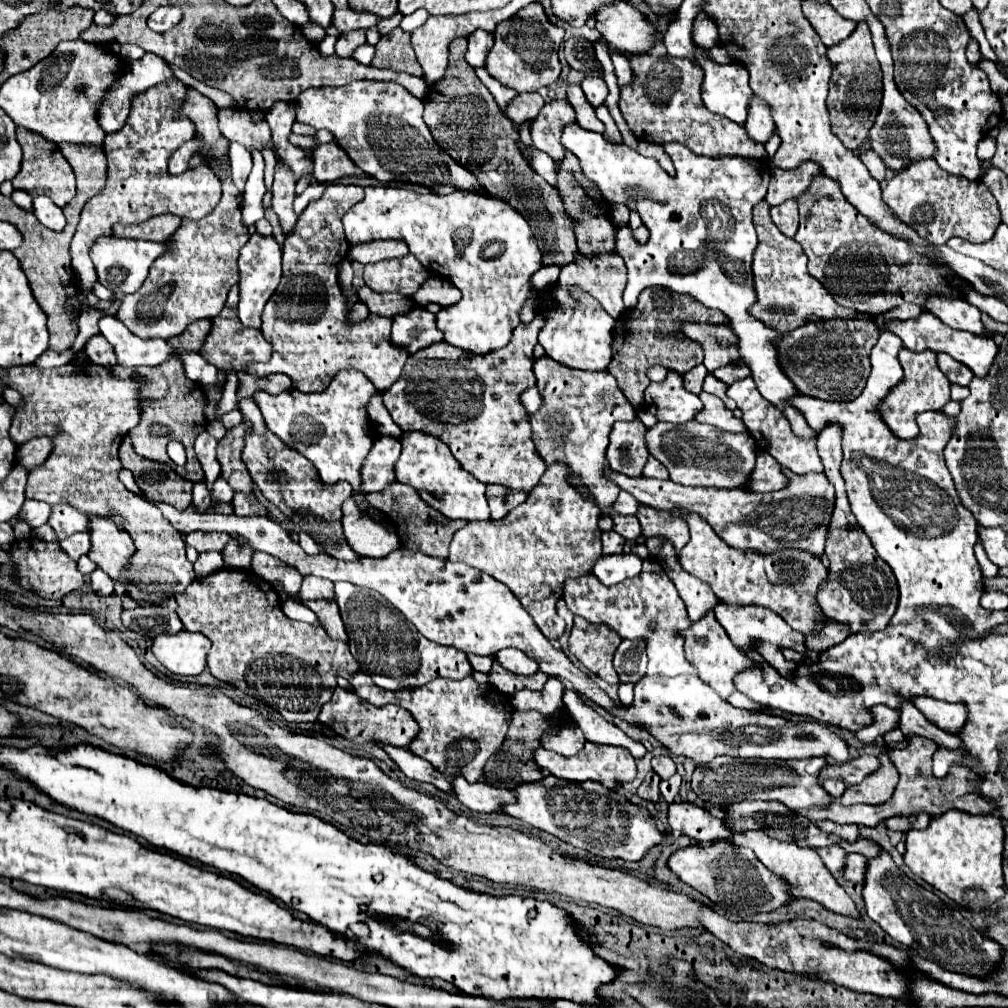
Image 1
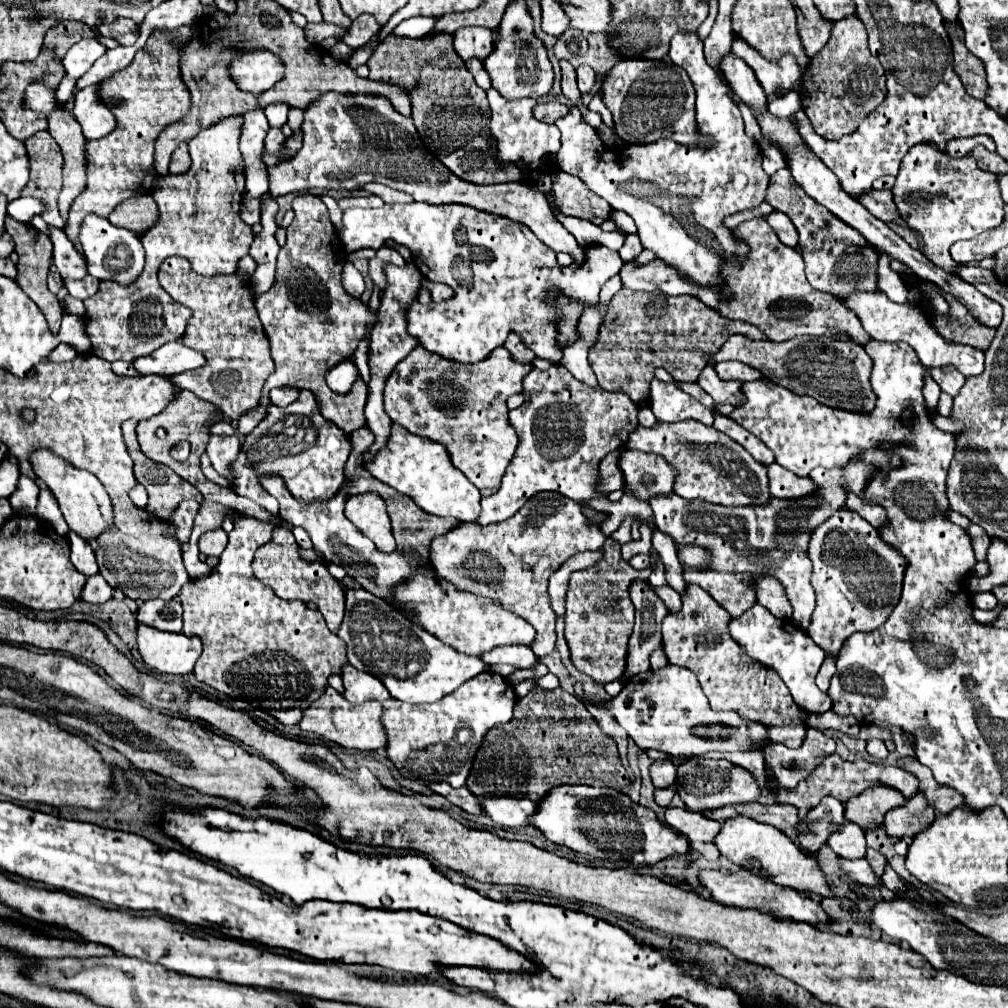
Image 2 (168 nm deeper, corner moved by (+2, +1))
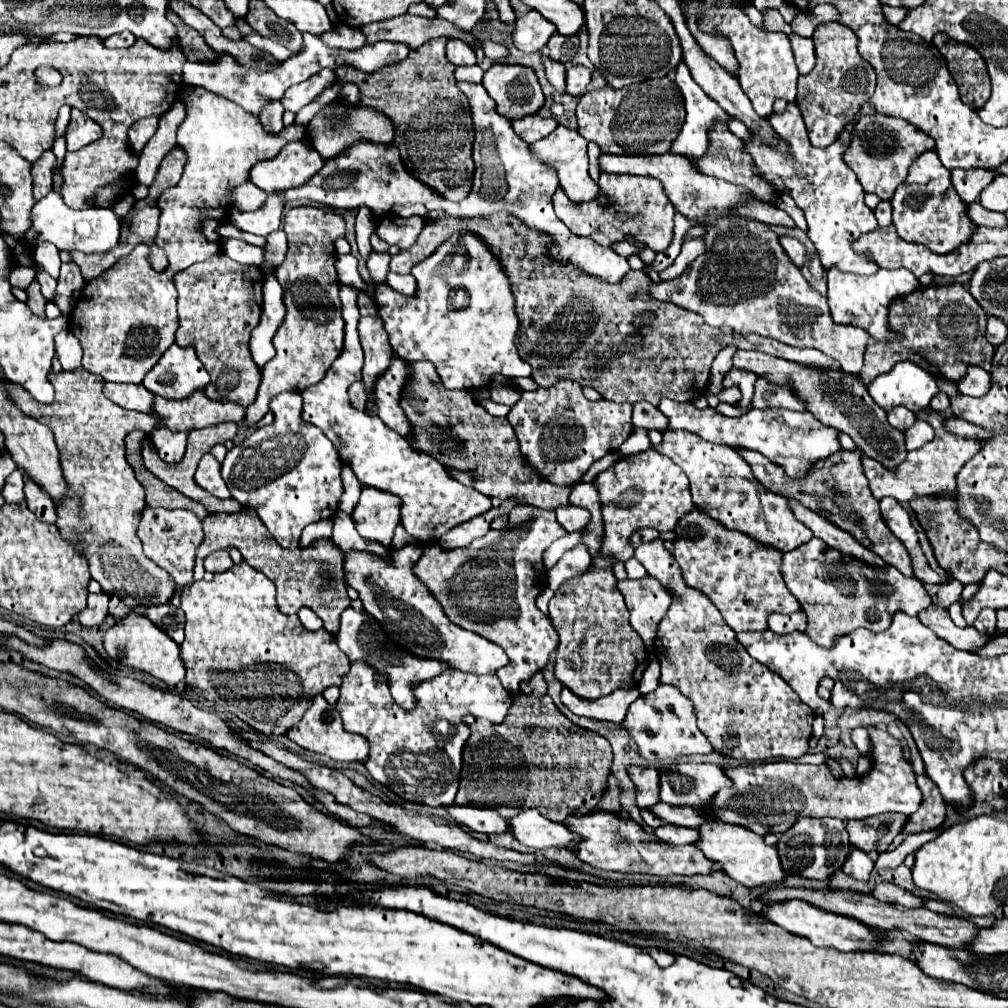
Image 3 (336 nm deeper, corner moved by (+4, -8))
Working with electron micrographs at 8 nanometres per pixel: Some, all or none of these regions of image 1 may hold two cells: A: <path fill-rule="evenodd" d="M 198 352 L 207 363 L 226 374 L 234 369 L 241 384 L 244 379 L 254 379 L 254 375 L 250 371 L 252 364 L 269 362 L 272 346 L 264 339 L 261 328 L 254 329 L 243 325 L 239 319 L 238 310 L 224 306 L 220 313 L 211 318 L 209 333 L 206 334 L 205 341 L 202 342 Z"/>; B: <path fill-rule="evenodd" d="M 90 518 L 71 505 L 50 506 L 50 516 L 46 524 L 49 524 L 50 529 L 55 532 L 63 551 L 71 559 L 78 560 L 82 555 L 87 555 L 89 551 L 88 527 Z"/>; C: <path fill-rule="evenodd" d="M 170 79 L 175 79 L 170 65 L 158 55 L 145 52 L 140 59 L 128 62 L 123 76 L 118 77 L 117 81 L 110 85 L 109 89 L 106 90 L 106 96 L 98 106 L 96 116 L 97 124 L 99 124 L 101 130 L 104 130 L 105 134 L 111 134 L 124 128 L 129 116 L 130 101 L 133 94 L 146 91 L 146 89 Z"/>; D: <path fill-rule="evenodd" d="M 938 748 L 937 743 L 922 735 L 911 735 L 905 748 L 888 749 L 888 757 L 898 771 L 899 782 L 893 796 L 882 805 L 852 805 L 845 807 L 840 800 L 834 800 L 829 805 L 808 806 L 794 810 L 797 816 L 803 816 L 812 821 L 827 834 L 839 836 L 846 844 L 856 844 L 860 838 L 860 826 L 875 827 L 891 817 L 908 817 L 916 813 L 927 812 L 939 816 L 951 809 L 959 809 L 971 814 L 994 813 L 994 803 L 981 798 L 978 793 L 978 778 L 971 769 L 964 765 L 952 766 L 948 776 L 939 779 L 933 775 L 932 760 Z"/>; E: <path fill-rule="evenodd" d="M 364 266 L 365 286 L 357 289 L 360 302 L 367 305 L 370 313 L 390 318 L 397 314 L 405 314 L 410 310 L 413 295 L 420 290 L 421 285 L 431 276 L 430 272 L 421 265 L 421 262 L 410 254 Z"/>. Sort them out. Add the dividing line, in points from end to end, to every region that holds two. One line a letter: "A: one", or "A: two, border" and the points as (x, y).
A: one
B: two, border (87, 533), (79, 531), (60, 540)
C: one
D: two, border (815, 823), (818, 820), (826, 819), (841, 824), (852, 823), (859, 826)
E: two, border (365, 285), (377, 291), (400, 292), (410, 299)

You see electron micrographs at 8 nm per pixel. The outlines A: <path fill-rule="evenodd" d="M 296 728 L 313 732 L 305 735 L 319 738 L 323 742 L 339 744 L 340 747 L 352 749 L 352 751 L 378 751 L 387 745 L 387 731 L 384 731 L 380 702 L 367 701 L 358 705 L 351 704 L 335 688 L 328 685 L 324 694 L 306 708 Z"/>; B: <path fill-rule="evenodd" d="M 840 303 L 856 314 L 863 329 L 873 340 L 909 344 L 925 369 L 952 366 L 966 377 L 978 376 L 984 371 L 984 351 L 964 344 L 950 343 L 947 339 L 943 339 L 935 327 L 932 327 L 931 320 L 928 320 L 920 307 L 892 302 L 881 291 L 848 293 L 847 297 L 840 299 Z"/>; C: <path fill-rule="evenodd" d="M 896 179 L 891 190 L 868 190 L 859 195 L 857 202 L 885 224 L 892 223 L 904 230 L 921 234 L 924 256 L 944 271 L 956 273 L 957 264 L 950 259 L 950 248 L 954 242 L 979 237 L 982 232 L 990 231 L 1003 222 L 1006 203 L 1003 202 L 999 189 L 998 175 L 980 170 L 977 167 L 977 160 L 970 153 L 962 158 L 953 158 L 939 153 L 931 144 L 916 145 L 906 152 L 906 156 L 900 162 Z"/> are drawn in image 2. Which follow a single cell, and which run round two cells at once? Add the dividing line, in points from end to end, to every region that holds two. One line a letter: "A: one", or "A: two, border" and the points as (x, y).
A: one
B: one
C: two, border (891, 190), (893, 201), (900, 217), (920, 233)

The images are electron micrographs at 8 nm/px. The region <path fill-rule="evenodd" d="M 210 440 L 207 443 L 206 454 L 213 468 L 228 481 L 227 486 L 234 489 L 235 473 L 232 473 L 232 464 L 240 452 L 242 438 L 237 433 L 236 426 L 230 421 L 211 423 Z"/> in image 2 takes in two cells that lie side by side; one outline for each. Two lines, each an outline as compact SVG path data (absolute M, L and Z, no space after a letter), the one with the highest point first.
M225 420L216 424L211 423L209 432L210 434L217 434L218 436L229 436L231 434L235 434L237 432L237 428L232 425L230 421Z
M239 433L229 436L210 434L210 440L207 443L206 454L209 457L213 468L221 476L228 481L227 486L234 489L235 473L232 473L232 464L235 463L235 458L240 452L242 438Z

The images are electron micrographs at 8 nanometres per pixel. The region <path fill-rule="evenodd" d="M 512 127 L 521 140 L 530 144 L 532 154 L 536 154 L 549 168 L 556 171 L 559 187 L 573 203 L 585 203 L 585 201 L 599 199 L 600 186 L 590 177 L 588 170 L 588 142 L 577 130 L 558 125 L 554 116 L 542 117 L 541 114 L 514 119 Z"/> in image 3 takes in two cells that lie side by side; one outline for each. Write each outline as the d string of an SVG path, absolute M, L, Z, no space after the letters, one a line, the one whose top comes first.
M535 114L522 119L512 120L512 127L515 134L524 140L527 144L540 141L546 137L558 126L558 121L554 116L542 117L541 114Z
M558 125L548 136L530 144L532 154L536 154L549 168L556 171L559 187L573 203L585 203L585 201L599 199L600 186L590 177L588 170L587 143L587 140L581 137L577 130Z

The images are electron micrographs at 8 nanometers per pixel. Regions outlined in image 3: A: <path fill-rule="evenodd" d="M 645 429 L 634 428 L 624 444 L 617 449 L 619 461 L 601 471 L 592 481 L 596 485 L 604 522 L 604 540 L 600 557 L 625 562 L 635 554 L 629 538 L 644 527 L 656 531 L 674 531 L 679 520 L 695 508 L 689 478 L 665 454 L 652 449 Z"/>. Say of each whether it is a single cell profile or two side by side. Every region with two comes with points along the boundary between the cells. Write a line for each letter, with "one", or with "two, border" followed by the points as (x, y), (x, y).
A: two, border (651, 448), (649, 447), (641, 452), (620, 458)

